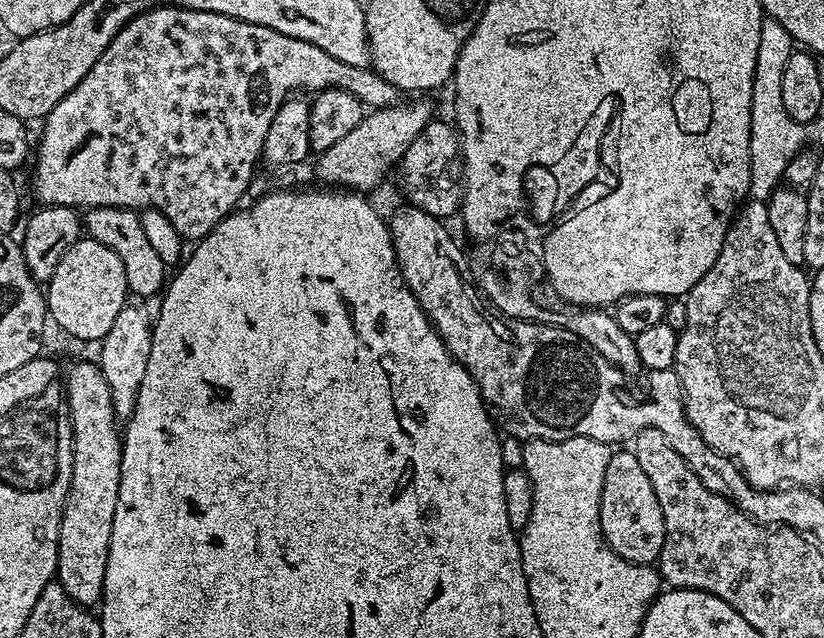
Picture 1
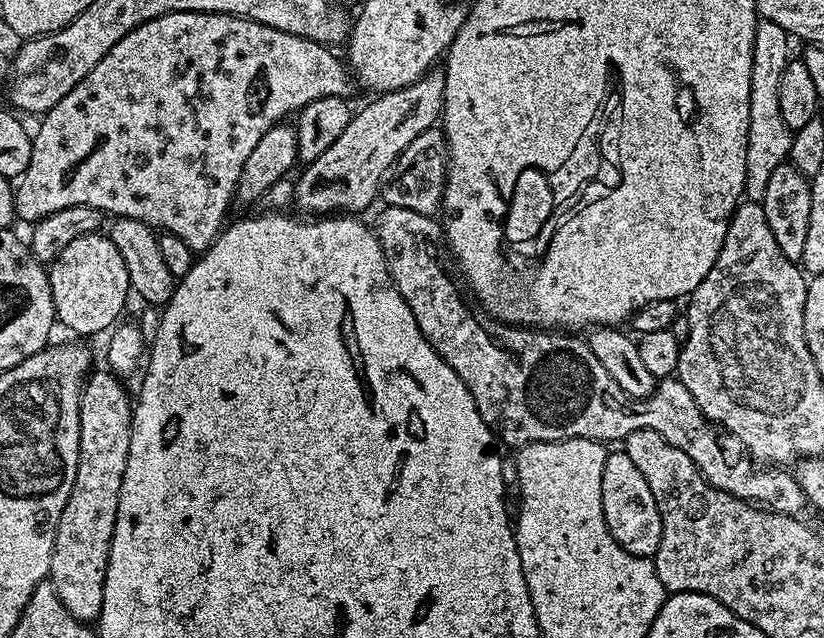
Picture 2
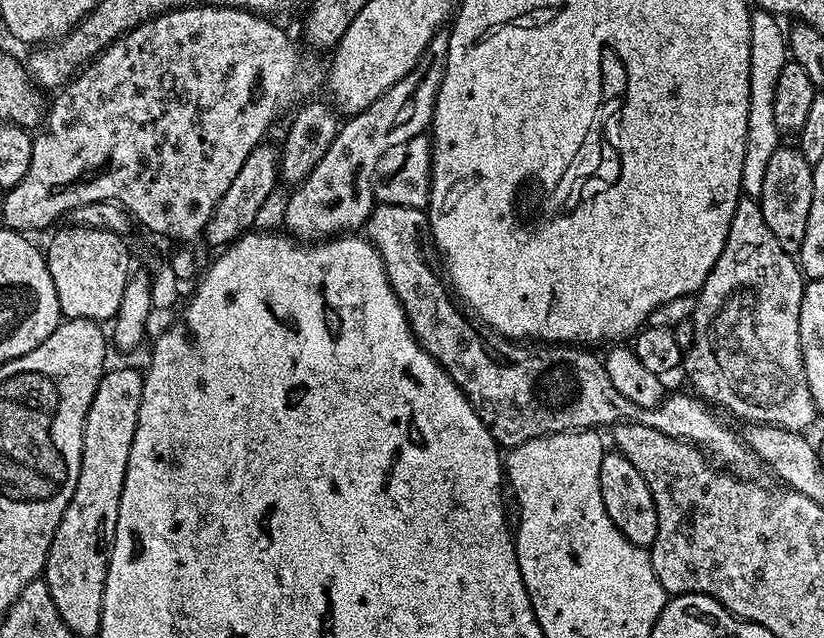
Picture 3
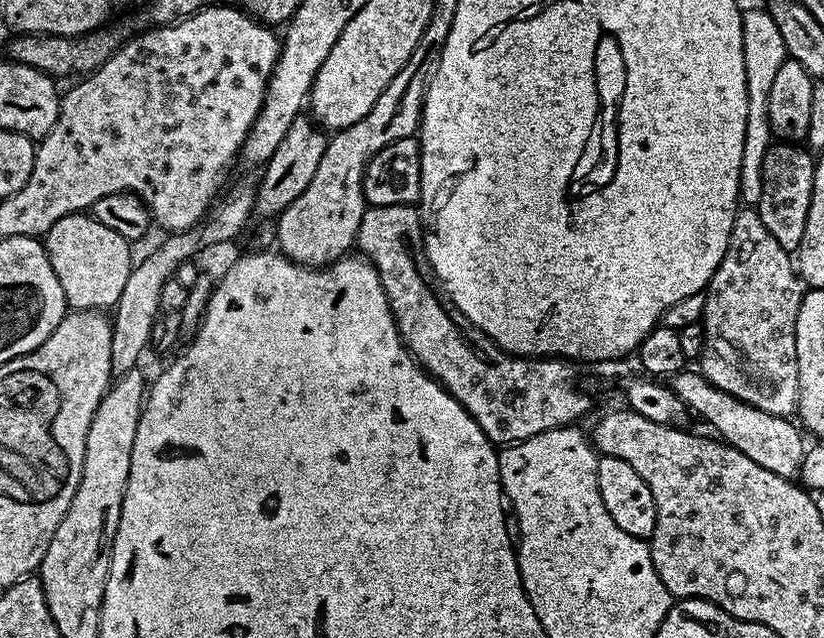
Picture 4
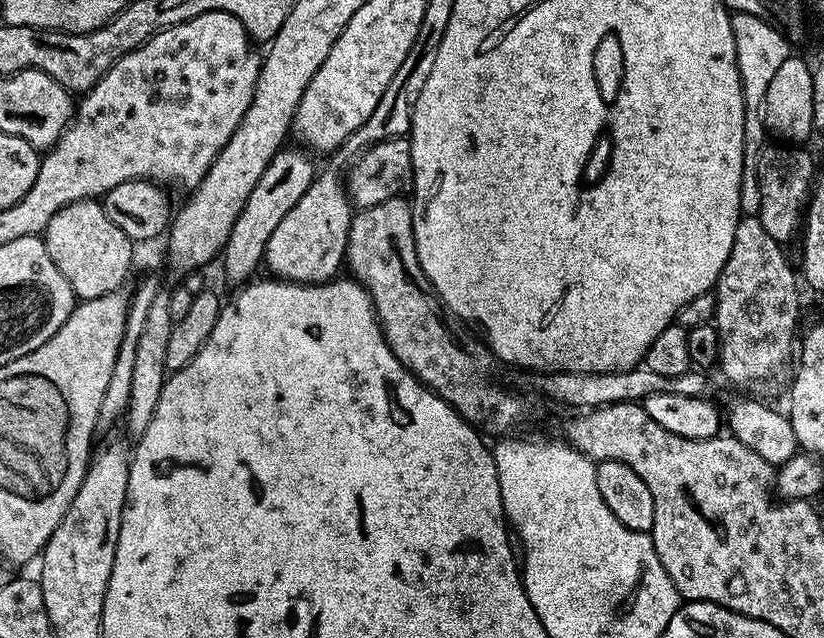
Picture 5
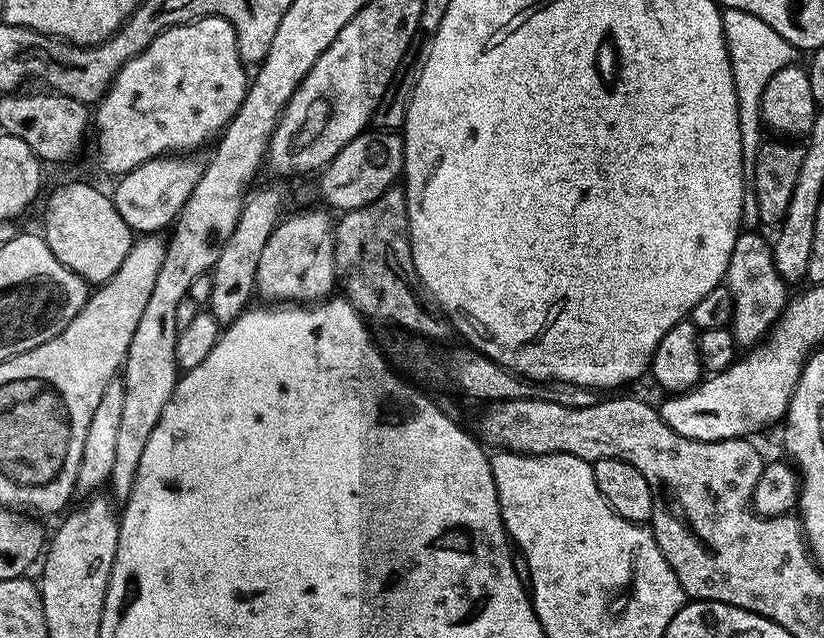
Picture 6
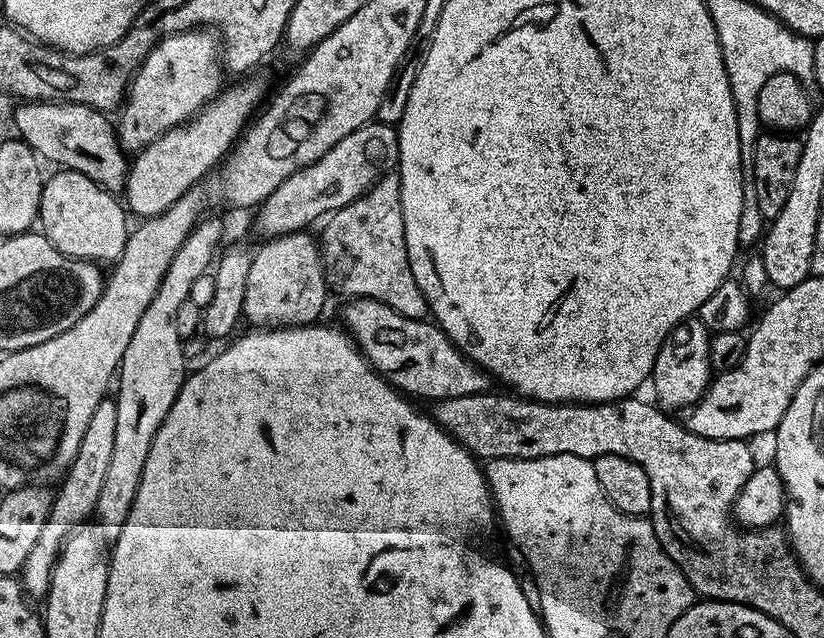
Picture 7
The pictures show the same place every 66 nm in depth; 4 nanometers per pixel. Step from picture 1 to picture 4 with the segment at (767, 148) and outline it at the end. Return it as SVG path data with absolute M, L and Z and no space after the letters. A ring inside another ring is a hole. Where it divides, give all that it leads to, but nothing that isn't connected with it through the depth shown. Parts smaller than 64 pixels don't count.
M763 7L747 9L742 18L742 46L746 62L746 90L748 91L748 125L746 138L742 146L742 170L740 171L740 200L745 205L755 206L762 198L762 158L766 140L756 136L756 132L765 131L768 123L767 100L770 98L771 86L777 77L778 68L786 59L782 34L774 26L774 18Z

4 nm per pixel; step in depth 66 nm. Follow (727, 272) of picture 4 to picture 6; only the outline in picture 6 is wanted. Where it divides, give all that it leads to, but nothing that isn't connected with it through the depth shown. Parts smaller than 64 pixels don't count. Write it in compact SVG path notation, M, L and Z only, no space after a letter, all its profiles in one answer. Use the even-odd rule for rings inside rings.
M744 230L734 242L734 254L730 254L730 262L728 263L728 275L726 277L726 287L730 298L732 299L732 318L730 321L730 329L733 338L741 349L748 350L753 346L761 343L771 332L772 327L776 324L776 319L784 312L784 306L790 299L788 293L789 285L778 274L778 270L774 266L774 258L772 257L772 244L764 236L759 236L759 231Z

